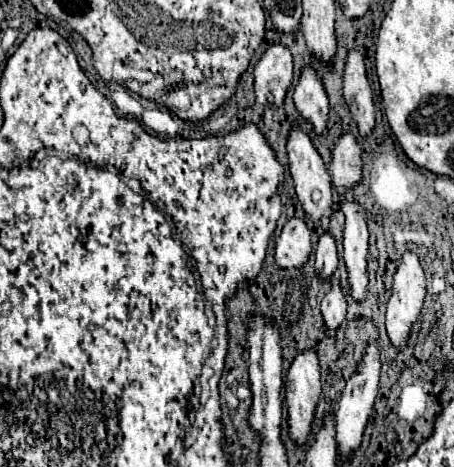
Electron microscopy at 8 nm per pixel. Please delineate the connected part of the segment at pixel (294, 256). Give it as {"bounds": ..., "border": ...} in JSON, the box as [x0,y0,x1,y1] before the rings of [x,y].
{"bounds":[274,217,312,269],"border":[[[298,217],[290,219],[276,241],[276,253],[274,253],[276,265],[282,269],[300,269],[308,263],[310,251],[312,243],[306,223]]]}

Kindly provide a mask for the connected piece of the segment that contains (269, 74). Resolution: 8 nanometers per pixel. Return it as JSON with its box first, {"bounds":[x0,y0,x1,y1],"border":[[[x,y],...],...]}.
{"bounds":[254,45,292,107],"border":[[[282,45],[266,49],[264,57],[254,67],[254,93],[260,105],[280,107],[292,83],[292,55]]]}

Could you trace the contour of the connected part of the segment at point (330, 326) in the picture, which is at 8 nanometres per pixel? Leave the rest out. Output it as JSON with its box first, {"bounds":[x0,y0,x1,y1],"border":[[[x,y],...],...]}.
{"bounds":[320,285,346,337],"border":[[[334,285],[326,293],[326,297],[320,303],[320,311],[322,311],[322,321],[326,325],[328,337],[336,337],[340,331],[340,325],[346,319],[346,297],[338,285]]]}

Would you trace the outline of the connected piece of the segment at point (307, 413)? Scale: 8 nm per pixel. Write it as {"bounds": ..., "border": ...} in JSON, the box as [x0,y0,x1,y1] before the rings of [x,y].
{"bounds":[286,351,320,447],"border":[[[314,351],[300,353],[286,375],[286,405],[290,439],[302,447],[312,431],[320,397],[320,369]]]}

